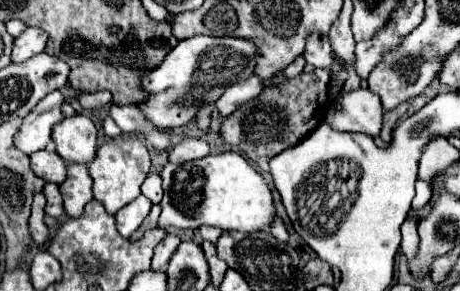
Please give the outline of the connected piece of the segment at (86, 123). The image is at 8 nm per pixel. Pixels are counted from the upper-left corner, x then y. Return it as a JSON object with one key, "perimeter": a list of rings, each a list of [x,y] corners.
{"perimeter":[[[74,115],[56,125],[52,131],[52,141],[56,153],[66,163],[88,165],[96,157],[96,127],[92,119],[84,115]]]}

